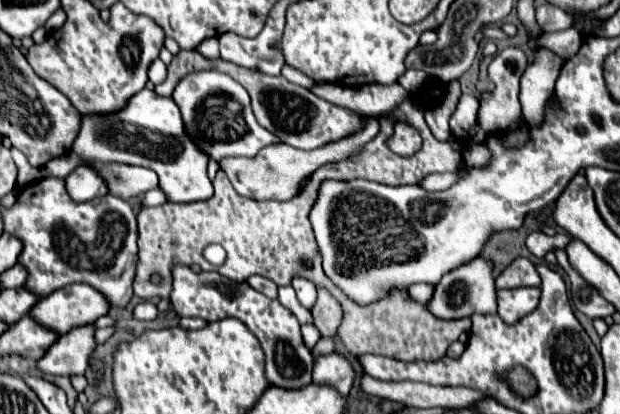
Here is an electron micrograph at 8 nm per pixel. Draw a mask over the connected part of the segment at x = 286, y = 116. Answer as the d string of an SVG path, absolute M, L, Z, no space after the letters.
M180 50L168 66L168 78L162 84L158 84L154 90L160 96L170 96L184 74L200 72L200 70L218 70L218 72L232 76L236 82L240 82L252 98L252 110L254 110L258 124L264 126L274 136L280 136L280 140L284 144L290 144L294 148L312 150L312 148L318 148L330 140L344 138L358 128L358 116L354 112L348 112L344 108L338 108L338 106L318 98L316 94L312 94L312 90L306 90L298 84L292 84L284 76L276 76L276 78L266 76L258 70L246 70L246 68L240 68L232 62L224 62L222 58L208 60L202 54L198 54L196 50Z

